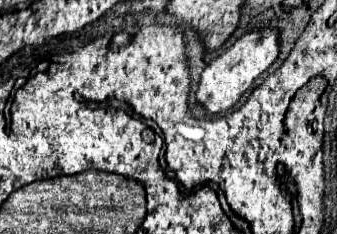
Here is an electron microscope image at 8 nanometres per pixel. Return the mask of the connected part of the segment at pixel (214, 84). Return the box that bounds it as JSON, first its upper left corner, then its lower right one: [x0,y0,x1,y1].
[197,26,279,112]

